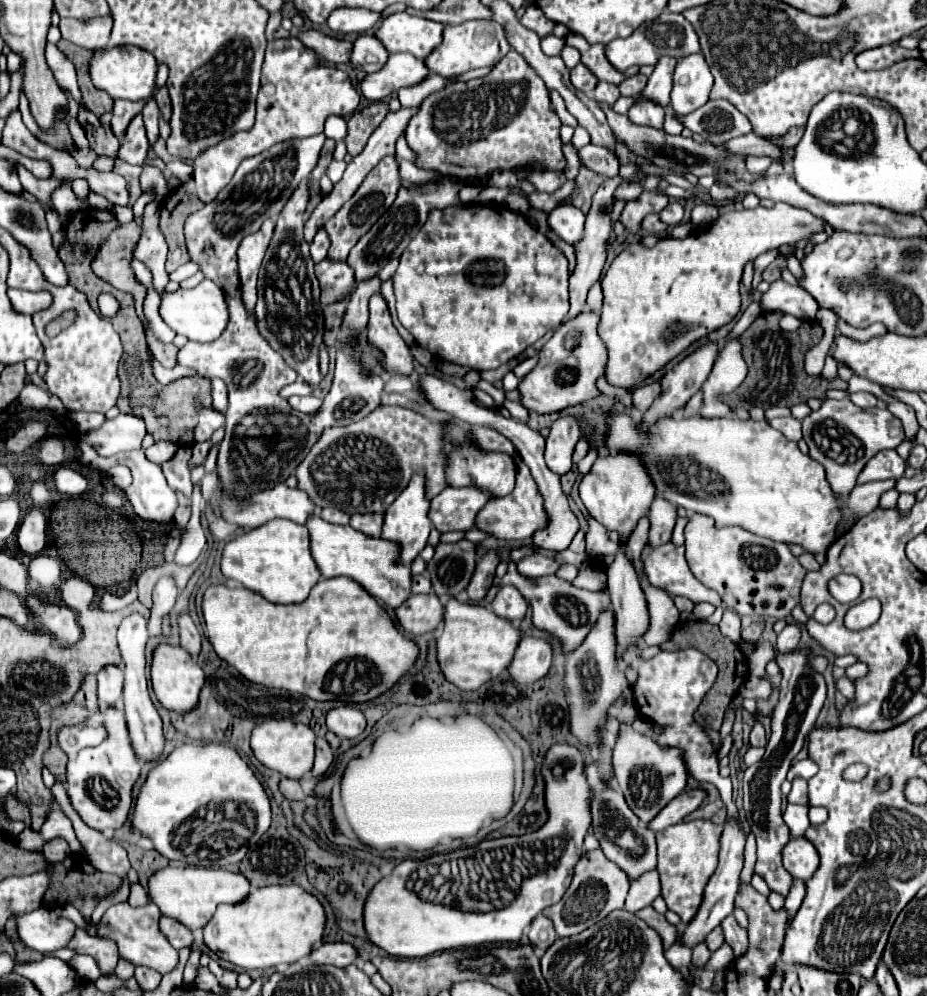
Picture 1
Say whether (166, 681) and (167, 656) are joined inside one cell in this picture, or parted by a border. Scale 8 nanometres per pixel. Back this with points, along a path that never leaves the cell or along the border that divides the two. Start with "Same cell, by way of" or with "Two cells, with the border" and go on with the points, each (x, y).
Same cell, by way of (168, 669)

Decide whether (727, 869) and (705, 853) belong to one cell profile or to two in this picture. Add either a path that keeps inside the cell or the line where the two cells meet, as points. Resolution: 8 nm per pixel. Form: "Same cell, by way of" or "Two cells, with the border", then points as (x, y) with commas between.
Two cells, with the border (703, 901), (706, 885), (710, 881), (710, 877), (714, 875), (714, 871), (718, 868), (720, 837), (722, 836), (722, 831), (724, 831), (724, 825)

